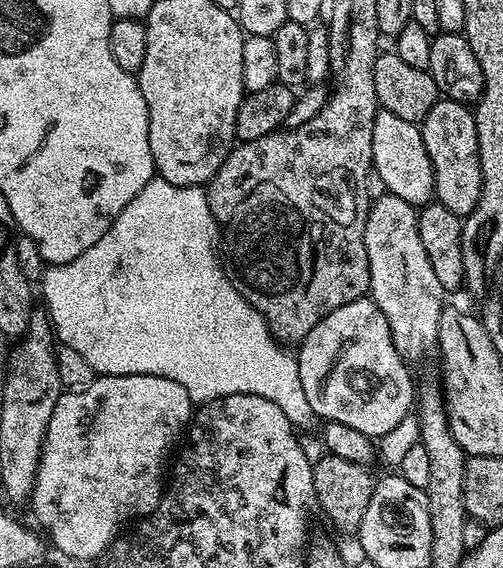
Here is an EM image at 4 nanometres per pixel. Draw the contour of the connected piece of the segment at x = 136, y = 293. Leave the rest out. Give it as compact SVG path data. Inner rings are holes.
M153 178L122 210L122 214L116 216L112 225L106 230L106 234L102 234L102 238L98 238L98 242L94 242L94 246L90 246L90 250L78 254L78 258L65 264L45 267L43 276L38 283L38 292L39 295L40 292L44 295L45 305L43 304L43 307L47 311L48 319L52 321L55 339L60 344L70 346L70 350L78 350L78 354L82 354L82 358L86 358L86 362L90 362L90 366L100 376L170 378L174 382L178 382L182 386L182 390L186 390L186 394L197 405L206 404L209 400L217 400L230 394L258 394L262 398L270 398L270 402L274 402L274 406L278 406L278 410L282 410L282 414L286 414L286 418L293 428L303 430L303 428L312 428L318 424L314 409L310 407L310 401L302 390L302 377L298 374L298 362L295 355L272 335L272 331L264 320L264 315L258 310L254 310L254 306L250 302L246 302L246 298L242 298L242 294L238 294L238 290L230 282L230 278L224 270L221 257L218 255L216 219L208 205L207 191L203 187L174 186L165 180Z

